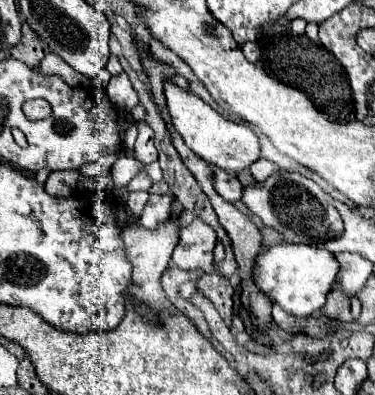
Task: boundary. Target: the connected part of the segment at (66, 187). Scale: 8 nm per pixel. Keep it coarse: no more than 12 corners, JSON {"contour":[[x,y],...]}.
{"contour":[[78,170],[52,172],[46,180],[46,192],[68,196],[76,190]]}

